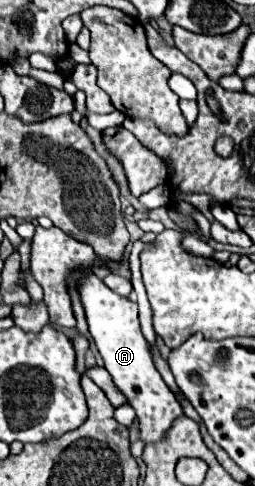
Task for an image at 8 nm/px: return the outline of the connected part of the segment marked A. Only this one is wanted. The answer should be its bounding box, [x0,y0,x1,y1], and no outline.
[80,276,184,444]

